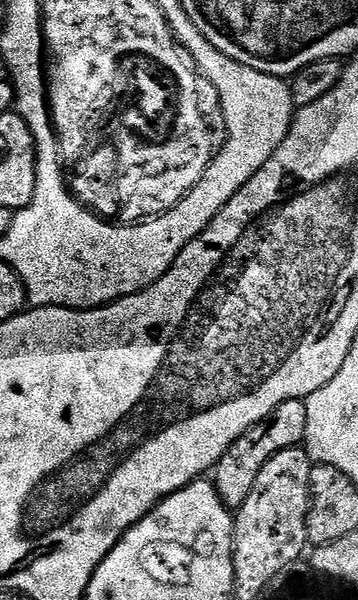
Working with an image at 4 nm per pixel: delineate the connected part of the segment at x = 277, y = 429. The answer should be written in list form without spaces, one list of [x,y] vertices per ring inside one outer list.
[[[287,400],[273,410],[272,415],[265,418],[261,424],[256,424],[242,438],[238,438],[226,450],[214,469],[214,483],[230,510],[238,510],[250,498],[254,490],[254,482],[258,482],[258,474],[262,474],[262,466],[287,448],[303,445],[306,434],[306,406],[304,400]]]

